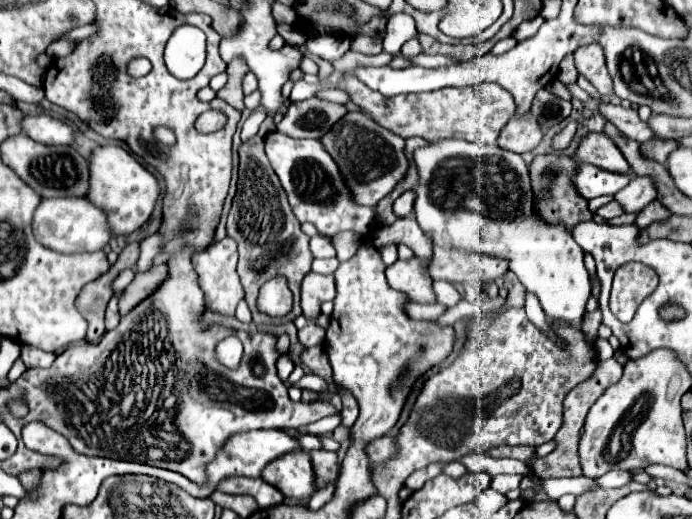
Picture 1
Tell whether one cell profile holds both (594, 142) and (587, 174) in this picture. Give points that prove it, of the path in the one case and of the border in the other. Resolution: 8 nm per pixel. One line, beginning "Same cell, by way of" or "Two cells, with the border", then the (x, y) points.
Two cells, with the border (576, 162), (593, 164), (595, 167), (611, 171), (614, 174), (626, 175), (632, 172)

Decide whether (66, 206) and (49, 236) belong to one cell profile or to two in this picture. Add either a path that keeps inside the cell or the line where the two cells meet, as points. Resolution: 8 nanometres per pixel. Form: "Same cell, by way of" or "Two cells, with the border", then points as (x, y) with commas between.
Same cell, by way of (52, 218)

